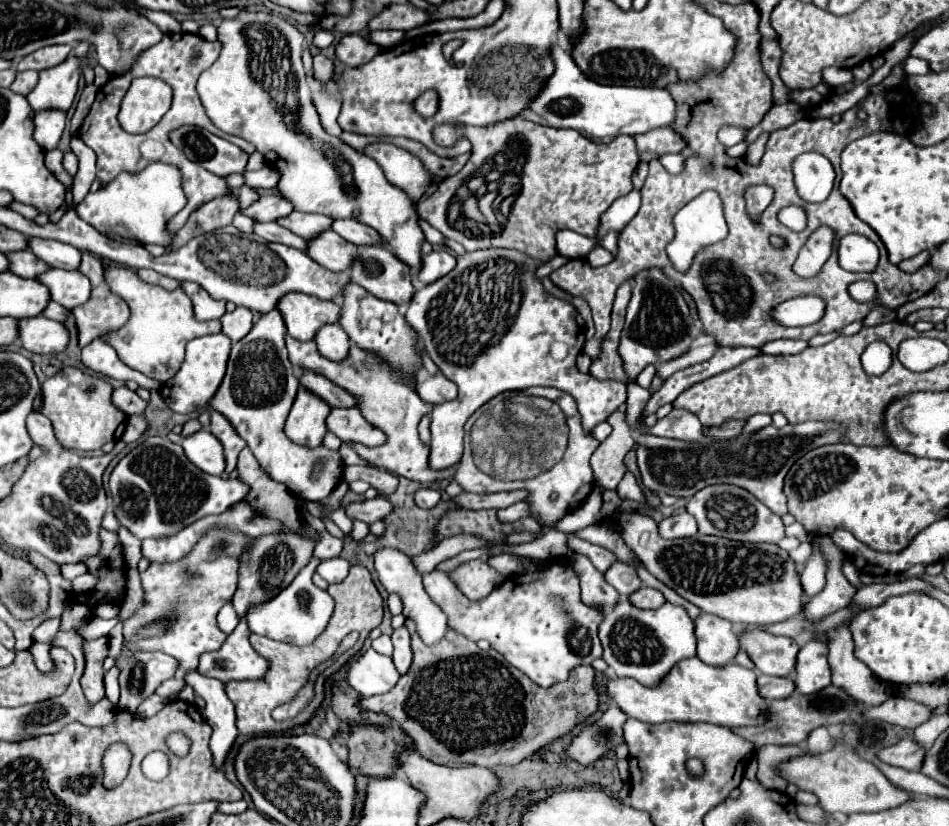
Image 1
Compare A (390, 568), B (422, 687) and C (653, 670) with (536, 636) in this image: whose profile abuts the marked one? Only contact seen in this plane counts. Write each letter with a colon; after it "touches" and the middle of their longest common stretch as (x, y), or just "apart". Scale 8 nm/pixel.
A: touches (435, 603)
B: touches (529, 677)
C: touches (598, 635)

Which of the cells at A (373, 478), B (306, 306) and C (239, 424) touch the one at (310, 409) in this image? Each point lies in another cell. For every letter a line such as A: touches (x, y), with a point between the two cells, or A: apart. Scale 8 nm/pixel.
A: apart
B: apart
C: touches (285, 433)

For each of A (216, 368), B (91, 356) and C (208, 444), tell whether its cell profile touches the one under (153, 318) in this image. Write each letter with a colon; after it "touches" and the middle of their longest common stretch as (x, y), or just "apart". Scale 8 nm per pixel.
A: touches (184, 352)
B: touches (127, 364)
C: apart

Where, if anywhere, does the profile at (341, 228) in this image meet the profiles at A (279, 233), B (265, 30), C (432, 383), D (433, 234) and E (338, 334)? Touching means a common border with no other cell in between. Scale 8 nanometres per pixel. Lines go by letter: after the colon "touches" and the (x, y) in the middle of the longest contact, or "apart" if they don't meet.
A: apart
B: touches (363, 224)
C: apart
D: apart
E: apart

